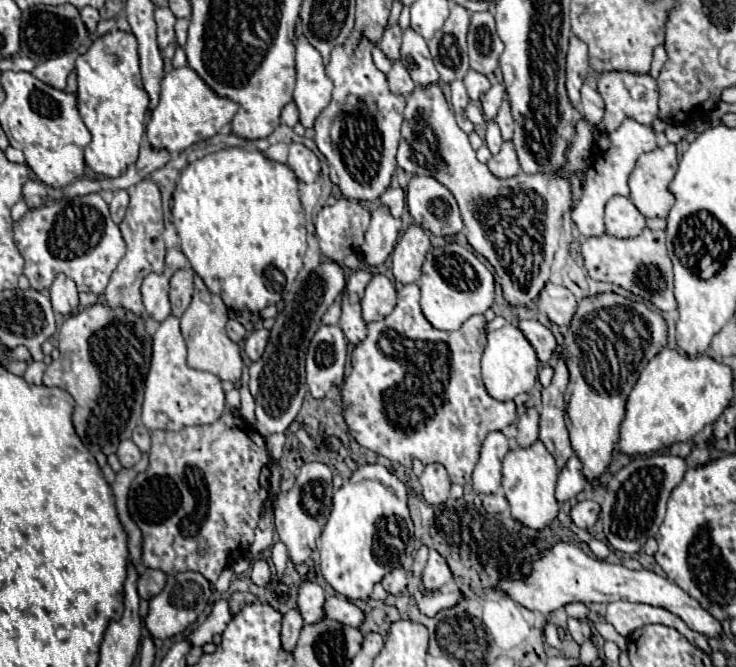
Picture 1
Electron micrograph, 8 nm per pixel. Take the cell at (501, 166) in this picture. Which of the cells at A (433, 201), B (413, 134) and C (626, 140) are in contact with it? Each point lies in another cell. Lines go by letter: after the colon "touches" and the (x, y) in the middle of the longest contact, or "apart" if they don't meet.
A: apart
B: touches (498, 176)
C: apart

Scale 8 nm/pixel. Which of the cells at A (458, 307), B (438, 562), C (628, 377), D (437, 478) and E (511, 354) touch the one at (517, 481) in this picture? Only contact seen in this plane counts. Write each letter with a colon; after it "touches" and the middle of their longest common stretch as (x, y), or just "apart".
A: apart
B: apart
C: apart
D: apart
E: apart

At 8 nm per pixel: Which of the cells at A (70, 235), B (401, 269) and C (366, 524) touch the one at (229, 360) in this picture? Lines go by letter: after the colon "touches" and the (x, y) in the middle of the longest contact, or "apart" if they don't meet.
A: apart
B: apart
C: apart

